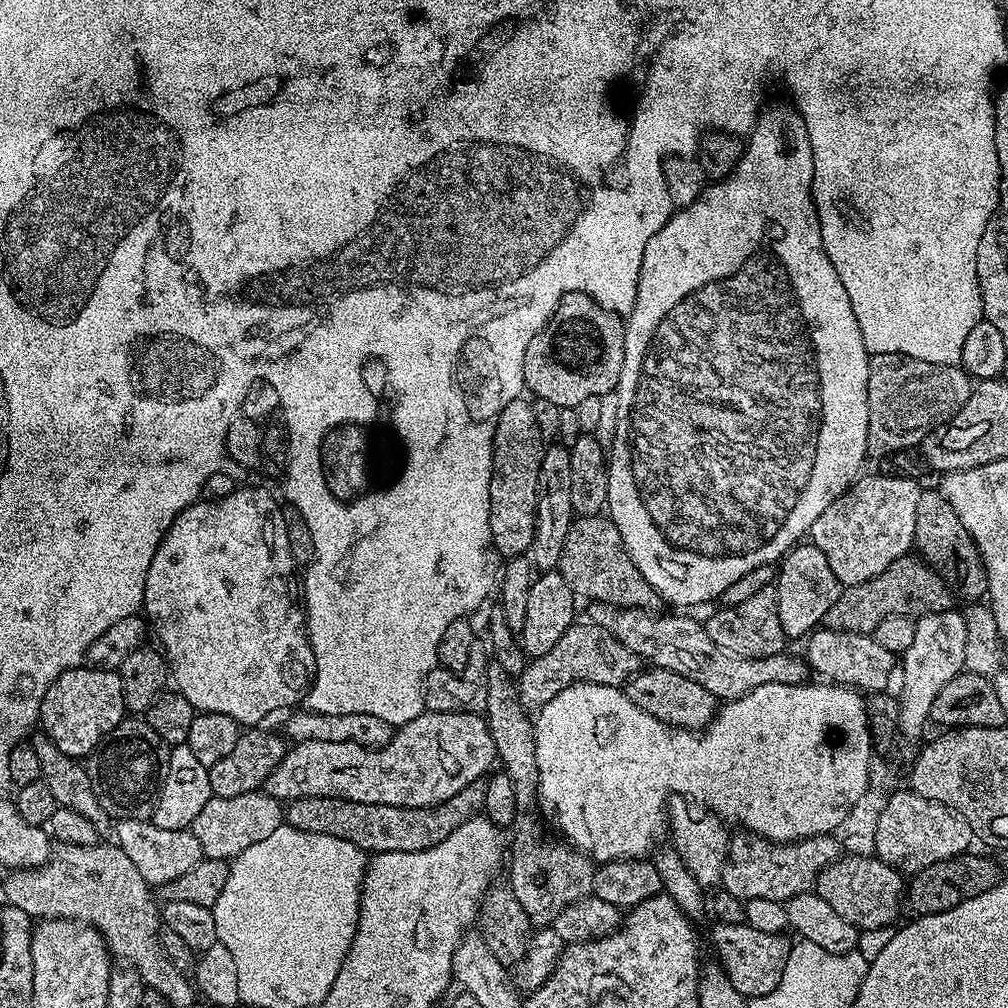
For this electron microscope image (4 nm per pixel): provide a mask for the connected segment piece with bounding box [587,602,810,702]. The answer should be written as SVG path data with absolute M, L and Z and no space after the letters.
M595 602L589 603L587 607L587 619L591 623L610 630L610 634L614 638L618 638L618 642L622 642L622 646L626 646L628 650L638 654L641 661L647 662L653 668L674 670L674 674L682 674L682 678L690 678L690 682L698 682L698 686L710 690L710 694L714 694L717 701L720 702L736 700L738 697L746 695L750 690L767 684L803 684L810 676L808 664L800 656L799 658L788 656L787 651L774 654L770 658L758 658L757 660L735 656L729 649L718 646L714 642L714 638L710 638L707 627L701 621L699 624L698 621L691 620L688 616L656 616L660 614L652 610L616 608L613 604Z

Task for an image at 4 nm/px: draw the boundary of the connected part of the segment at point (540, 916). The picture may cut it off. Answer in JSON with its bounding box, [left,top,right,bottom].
[483,664,596,928]

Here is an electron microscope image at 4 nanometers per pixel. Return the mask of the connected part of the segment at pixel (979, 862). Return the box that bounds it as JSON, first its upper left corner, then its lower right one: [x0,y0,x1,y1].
[906,854,1002,917]

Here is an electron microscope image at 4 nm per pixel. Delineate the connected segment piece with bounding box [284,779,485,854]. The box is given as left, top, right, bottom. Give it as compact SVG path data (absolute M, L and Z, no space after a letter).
M478 779L470 786L458 790L454 798L435 804L432 808L403 808L402 806L382 806L366 802L350 802L346 798L322 798L307 796L287 801L284 809L284 824L294 832L326 834L330 838L342 838L342 842L354 842L361 852L417 852L436 848L462 822L484 811L483 779Z

